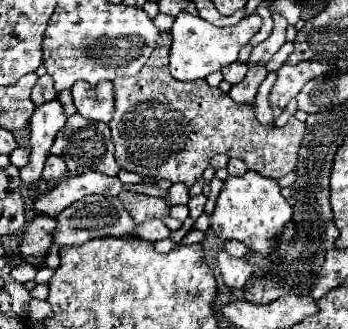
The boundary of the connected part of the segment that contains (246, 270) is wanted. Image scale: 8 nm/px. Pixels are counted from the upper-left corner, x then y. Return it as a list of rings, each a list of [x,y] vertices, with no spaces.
[[[225,250],[217,254],[217,264],[219,264],[225,286],[229,288],[243,288],[247,278],[253,274],[253,268],[247,262],[247,258],[233,258]]]

